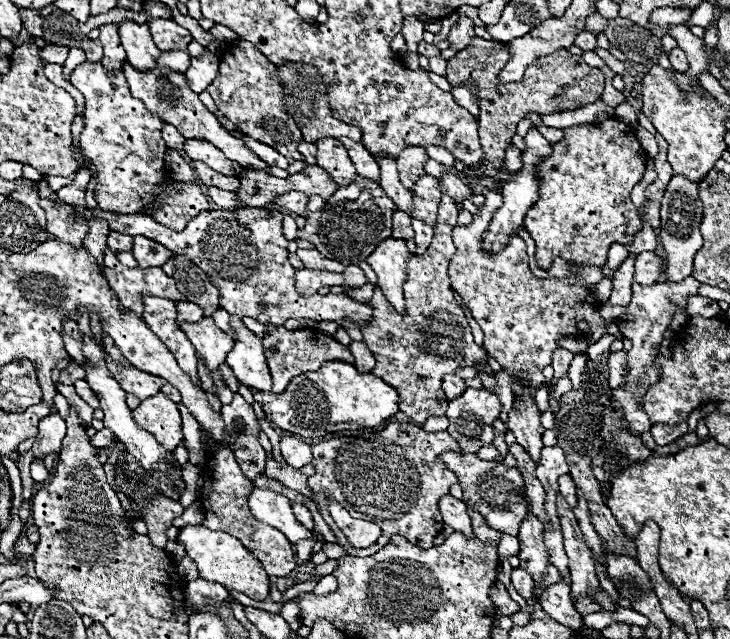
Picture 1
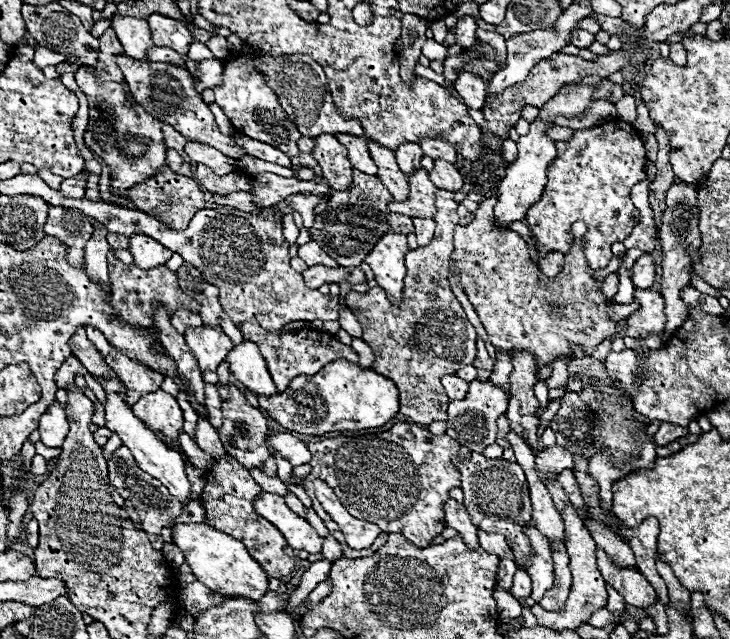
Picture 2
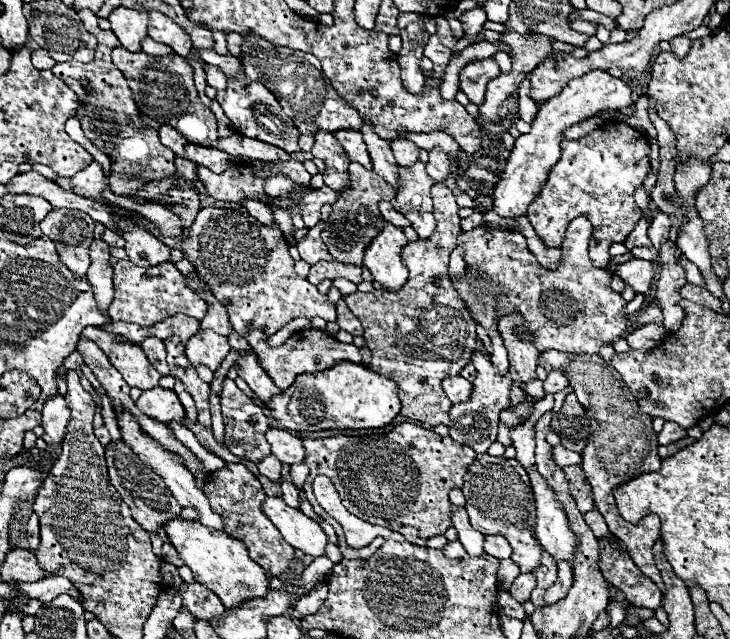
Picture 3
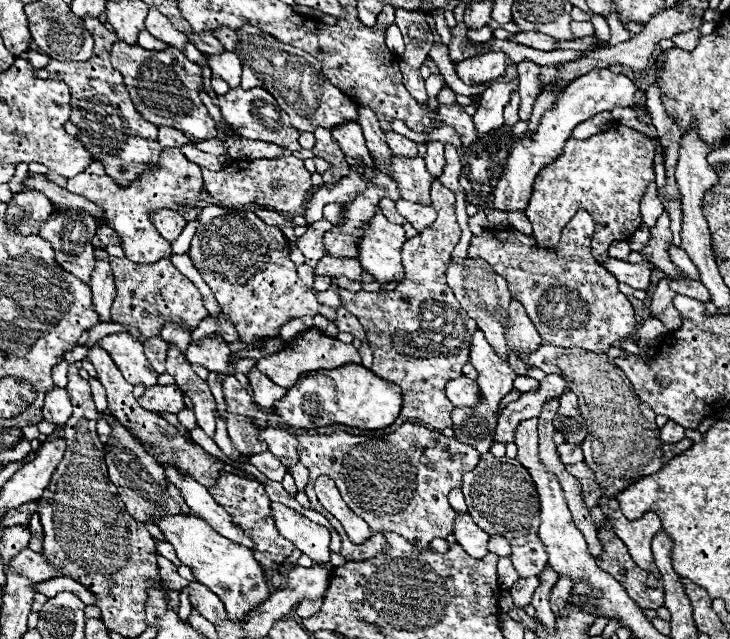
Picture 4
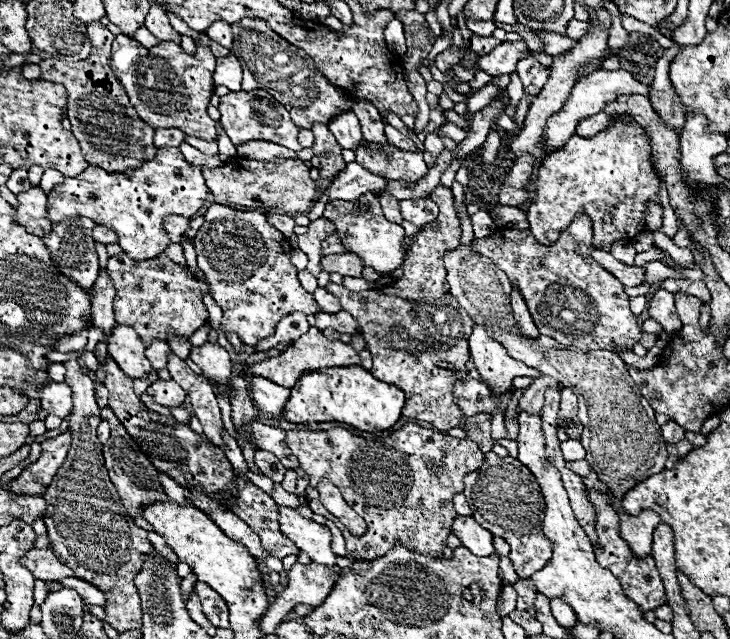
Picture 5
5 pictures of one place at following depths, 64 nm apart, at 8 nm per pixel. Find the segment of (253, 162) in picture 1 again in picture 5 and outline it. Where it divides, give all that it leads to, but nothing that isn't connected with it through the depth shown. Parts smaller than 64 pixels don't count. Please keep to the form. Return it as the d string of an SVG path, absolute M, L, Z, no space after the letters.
M198 32L200 42L196 42L196 52L186 54L178 42L162 40L152 48L144 48L130 36L118 34L112 44L112 70L120 84L124 86L132 106L146 124L152 128L180 128L182 132L214 142L216 122L206 114L210 96L214 92L212 74L216 68L216 58L210 52L210 38L206 32Z

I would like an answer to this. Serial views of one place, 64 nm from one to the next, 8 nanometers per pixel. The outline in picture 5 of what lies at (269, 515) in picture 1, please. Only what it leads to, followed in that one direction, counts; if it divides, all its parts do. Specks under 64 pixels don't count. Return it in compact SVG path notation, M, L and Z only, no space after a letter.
M280 506L280 530L294 540L294 544L306 552L316 564L328 568L336 566L336 554L332 552L332 532L324 524L316 524L308 518L302 518L294 508Z

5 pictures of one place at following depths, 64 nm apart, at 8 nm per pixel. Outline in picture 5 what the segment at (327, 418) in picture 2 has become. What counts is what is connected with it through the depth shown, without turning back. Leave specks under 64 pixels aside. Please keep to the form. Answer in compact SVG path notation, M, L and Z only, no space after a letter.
M362 366L356 368L328 368L320 372L304 374L298 384L292 388L290 400L284 406L282 418L296 424L310 424L310 422L344 422L358 430L378 432L392 428L404 408L404 392L394 384L376 380L368 370Z

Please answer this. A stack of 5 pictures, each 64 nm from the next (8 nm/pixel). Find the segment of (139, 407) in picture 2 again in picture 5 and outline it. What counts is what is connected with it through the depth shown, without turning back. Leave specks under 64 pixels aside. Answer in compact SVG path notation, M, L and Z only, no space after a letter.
M158 380L146 392L162 406L180 406L186 400L186 392L174 380Z

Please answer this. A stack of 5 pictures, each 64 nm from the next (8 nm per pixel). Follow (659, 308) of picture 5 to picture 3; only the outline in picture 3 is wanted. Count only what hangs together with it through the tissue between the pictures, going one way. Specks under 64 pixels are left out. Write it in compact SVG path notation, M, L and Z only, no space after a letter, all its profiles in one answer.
M666 242L660 250L662 272L660 272L660 280L656 282L656 302L664 314L662 324L670 332L676 332L680 328L680 322L684 320L684 310L678 306L680 302L678 290L686 284L686 272L676 262L680 254L682 252L678 250L676 242Z

